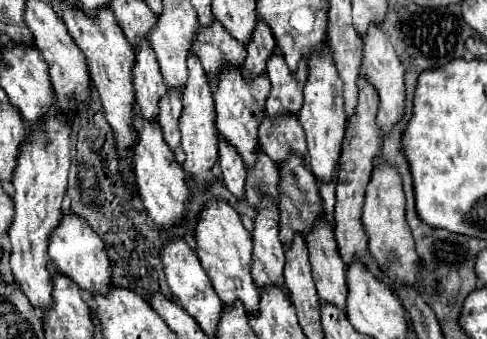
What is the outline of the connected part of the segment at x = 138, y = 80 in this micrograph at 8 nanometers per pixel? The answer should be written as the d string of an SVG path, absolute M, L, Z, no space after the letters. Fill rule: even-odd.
M146 40L140 42L136 52L136 70L134 70L134 88L136 88L136 106L144 120L156 120L160 112L160 98L168 92L168 86L162 80L160 66L154 50Z

